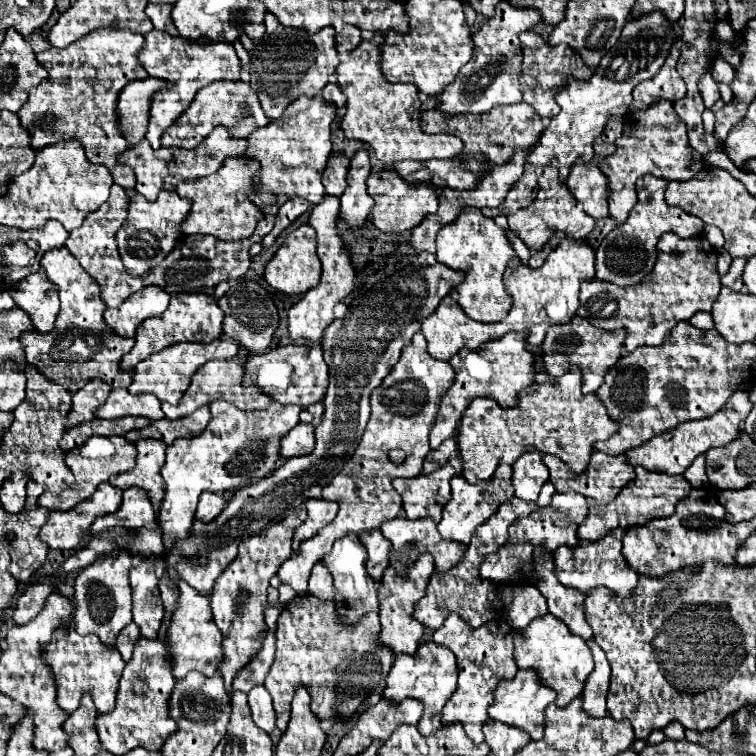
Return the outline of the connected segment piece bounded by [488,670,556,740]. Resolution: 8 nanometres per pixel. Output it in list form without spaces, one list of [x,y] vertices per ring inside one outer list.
[[[518,670],[514,680],[500,682],[498,688],[494,690],[494,702],[488,708],[488,716],[492,720],[500,720],[528,732],[532,740],[540,740],[544,710],[554,700],[556,700],[556,692],[548,690],[548,686],[540,686],[540,680],[536,678],[536,674],[532,674],[532,670]]]

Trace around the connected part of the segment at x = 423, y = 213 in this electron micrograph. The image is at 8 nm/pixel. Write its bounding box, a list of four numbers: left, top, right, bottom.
[368,172,438,232]

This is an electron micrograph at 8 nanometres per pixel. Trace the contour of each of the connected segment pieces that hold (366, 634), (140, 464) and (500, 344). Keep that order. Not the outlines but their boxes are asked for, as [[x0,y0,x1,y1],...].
[[264,594,394,732],[110,440,166,514],[430,334,534,450]]

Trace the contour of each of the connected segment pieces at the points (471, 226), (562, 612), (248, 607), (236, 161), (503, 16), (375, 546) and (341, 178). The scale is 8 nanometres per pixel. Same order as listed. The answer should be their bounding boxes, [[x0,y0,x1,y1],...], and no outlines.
[[436,210,516,322],[532,546,592,640],[210,510,306,696],[176,156,264,240],[438,6,540,116],[360,530,390,582],[322,154,350,198]]

